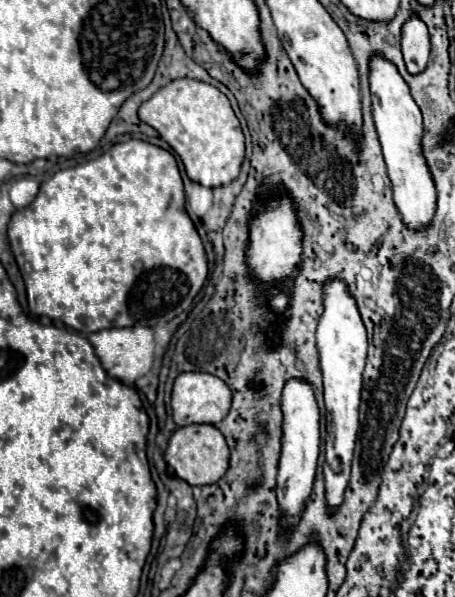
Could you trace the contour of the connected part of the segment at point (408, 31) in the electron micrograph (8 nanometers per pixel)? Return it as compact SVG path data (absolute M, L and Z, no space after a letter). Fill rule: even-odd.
M410 17L402 27L402 53L410 75L418 75L426 69L430 39L426 25L418 17Z

